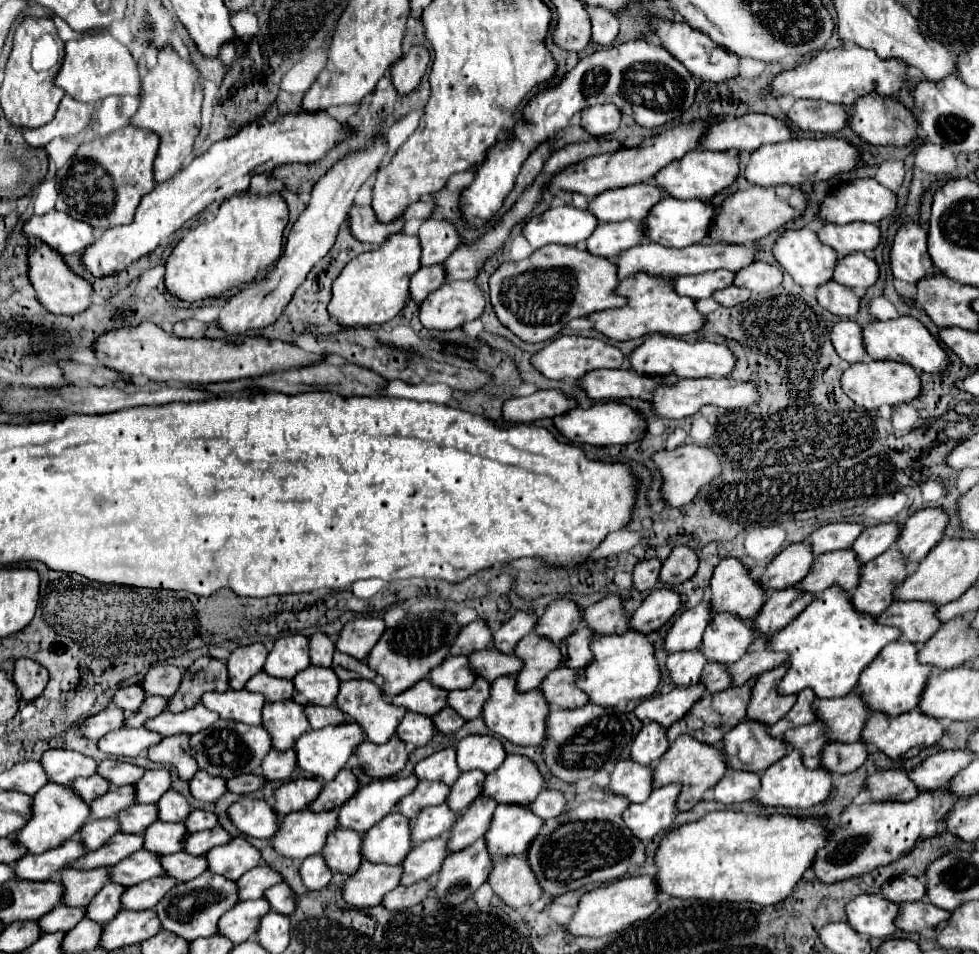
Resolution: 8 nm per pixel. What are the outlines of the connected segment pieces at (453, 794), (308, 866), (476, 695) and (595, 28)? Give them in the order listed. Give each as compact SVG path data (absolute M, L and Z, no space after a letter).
M480 770L462 772L458 776L458 782L454 782L454 786L450 786L450 794L446 798L446 804L450 806L450 810L454 810L454 812L466 810L466 806L470 806L470 802L474 802L474 798L478 798L484 776L486 774Z
M320 854L306 858L300 864L298 872L300 872L300 878L302 878L302 882L308 890L322 890L322 888L328 886L330 878L332 878L332 872L328 870L328 866L326 866L326 862L322 860Z
M476 678L470 688L452 690L446 696L446 704L452 710L456 710L456 714L460 714L462 718L472 720L482 714L482 706L488 696L490 696L490 682L486 682L484 678Z
M586 6L586 10L592 18L592 40L600 46L612 46L620 32L620 20L604 8Z

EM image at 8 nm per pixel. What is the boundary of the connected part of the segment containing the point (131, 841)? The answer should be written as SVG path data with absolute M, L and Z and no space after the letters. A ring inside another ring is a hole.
M114 834L114 838L110 838L110 842L106 842L106 846L102 846L102 850L94 850L90 854L86 854L86 858L82 858L82 862L74 862L74 870L92 870L96 866L114 866L114 862L120 862L122 858L128 858L130 854L134 854L136 850L142 848L142 836L138 834Z

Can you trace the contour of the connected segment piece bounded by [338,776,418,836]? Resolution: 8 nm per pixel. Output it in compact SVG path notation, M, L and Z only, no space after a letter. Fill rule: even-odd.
M416 776L408 778L384 778L374 780L358 788L358 794L342 804L338 810L338 824L350 828L360 836L370 830L378 820L392 812L396 802L410 794L418 784Z

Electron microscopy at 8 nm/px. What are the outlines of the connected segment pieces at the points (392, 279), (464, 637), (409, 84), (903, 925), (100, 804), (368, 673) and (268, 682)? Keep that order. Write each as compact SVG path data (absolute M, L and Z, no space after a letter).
M394 234L378 250L360 254L350 260L342 274L334 280L330 314L342 326L370 326L392 320L406 304L410 296L410 276L420 268L420 242L418 236Z
M474 620L474 622L462 626L454 646L450 648L450 654L468 656L470 652L484 650L486 646L490 646L490 642L492 642L492 634L490 634L486 622L484 620Z
M412 46L408 56L402 56L390 70L392 84L400 96L414 92L428 68L430 54L424 46Z
M906 902L906 904L900 904L902 906L902 912L900 916L896 918L898 922L898 928L904 930L904 932L922 932L924 928L936 928L940 922L946 922L952 912L948 910L942 910L938 906L932 906L932 902Z
M120 786L110 788L102 798L90 802L90 818L116 818L120 810L134 804L134 786Z
M342 652L334 654L334 662L332 662L330 668L336 672L336 676L340 680L346 680L348 676L352 676L352 678L366 678L366 680L374 680L376 678L376 674L368 668L366 662L350 658L350 656L342 654Z
M258 672L254 678L250 678L250 682L246 682L246 690L262 694L270 702L278 702L278 700L290 698L294 684L290 680L280 680L280 678L268 676L266 672Z

